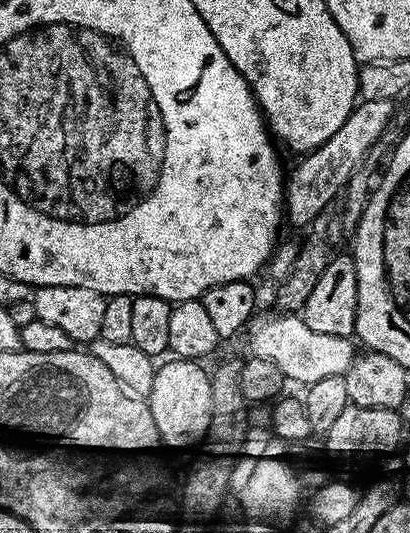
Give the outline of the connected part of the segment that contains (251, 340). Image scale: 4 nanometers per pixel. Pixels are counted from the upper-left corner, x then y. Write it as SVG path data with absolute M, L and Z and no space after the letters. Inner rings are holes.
M262 313L252 317L245 330L247 345L251 348L250 356L269 359L269 363L274 363L288 382L296 381L300 387L306 387L321 379L341 377L355 362L357 348L351 337L320 335L318 331L309 331L299 315Z

